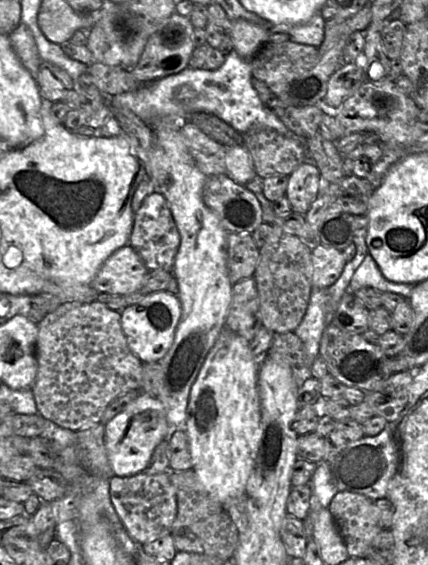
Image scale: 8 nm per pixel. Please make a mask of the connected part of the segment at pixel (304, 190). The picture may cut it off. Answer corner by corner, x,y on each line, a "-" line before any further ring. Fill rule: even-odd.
306,161
298,166
290,175
285,196
289,199
292,211
305,215
311,204
317,198
320,186
320,171
312,161

